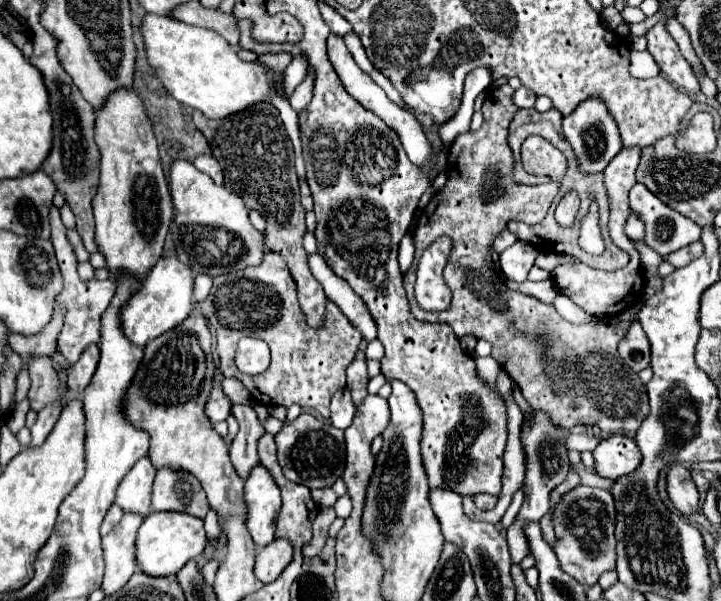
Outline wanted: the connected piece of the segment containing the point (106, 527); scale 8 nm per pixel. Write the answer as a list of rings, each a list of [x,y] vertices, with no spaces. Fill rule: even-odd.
[[[113,504],[111,508],[109,508],[109,512],[107,512],[107,516],[105,516],[105,520],[103,520],[103,524],[101,524],[101,536],[105,536],[105,534],[109,534],[109,530],[115,526],[115,524],[119,524],[119,520],[121,520],[121,516],[123,516],[123,512],[121,512],[121,508],[117,508],[117,504]]]

